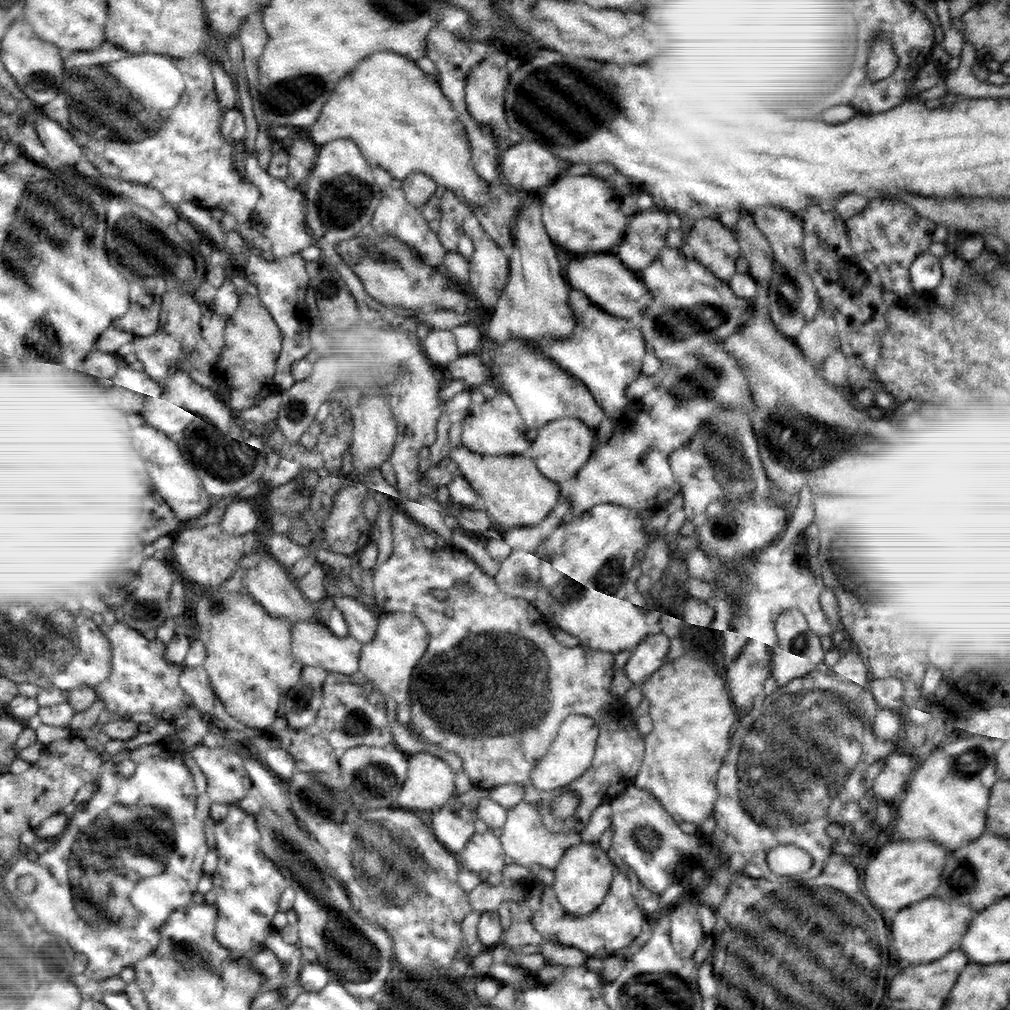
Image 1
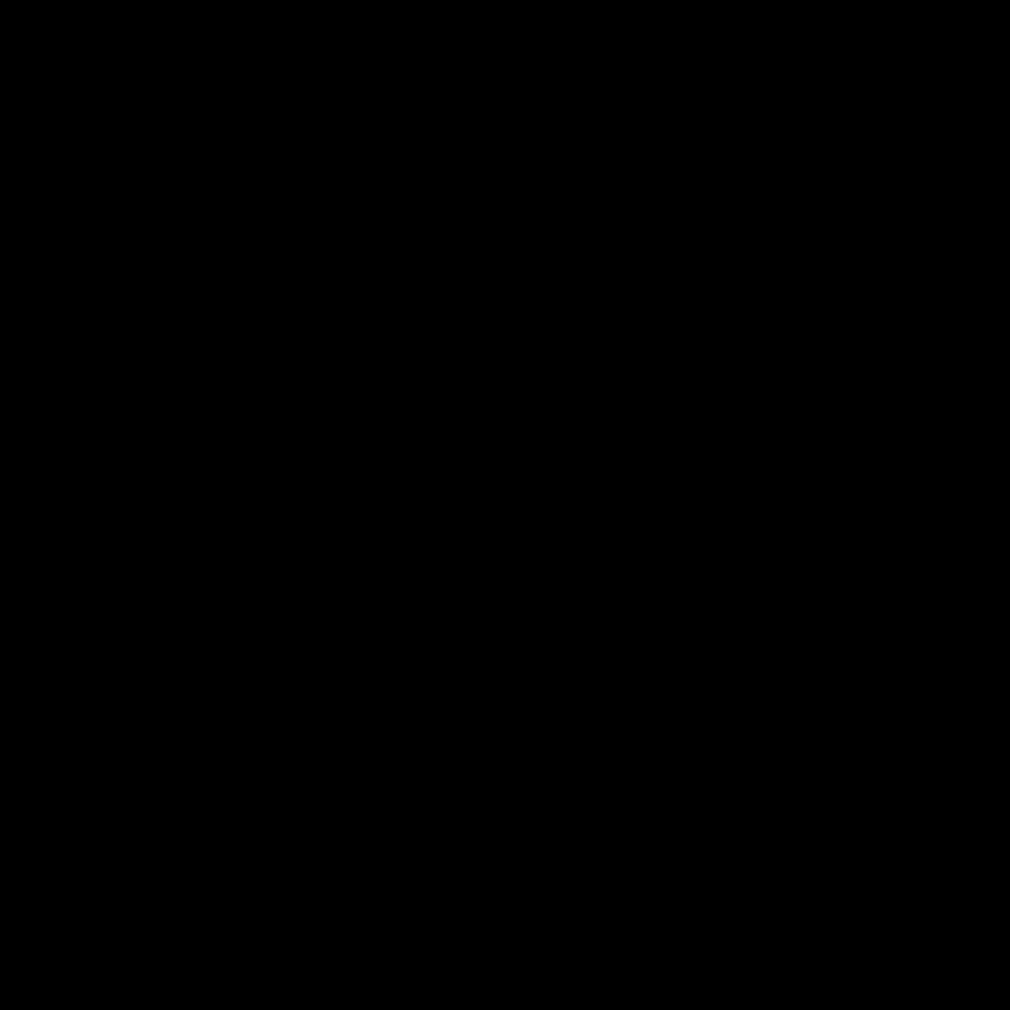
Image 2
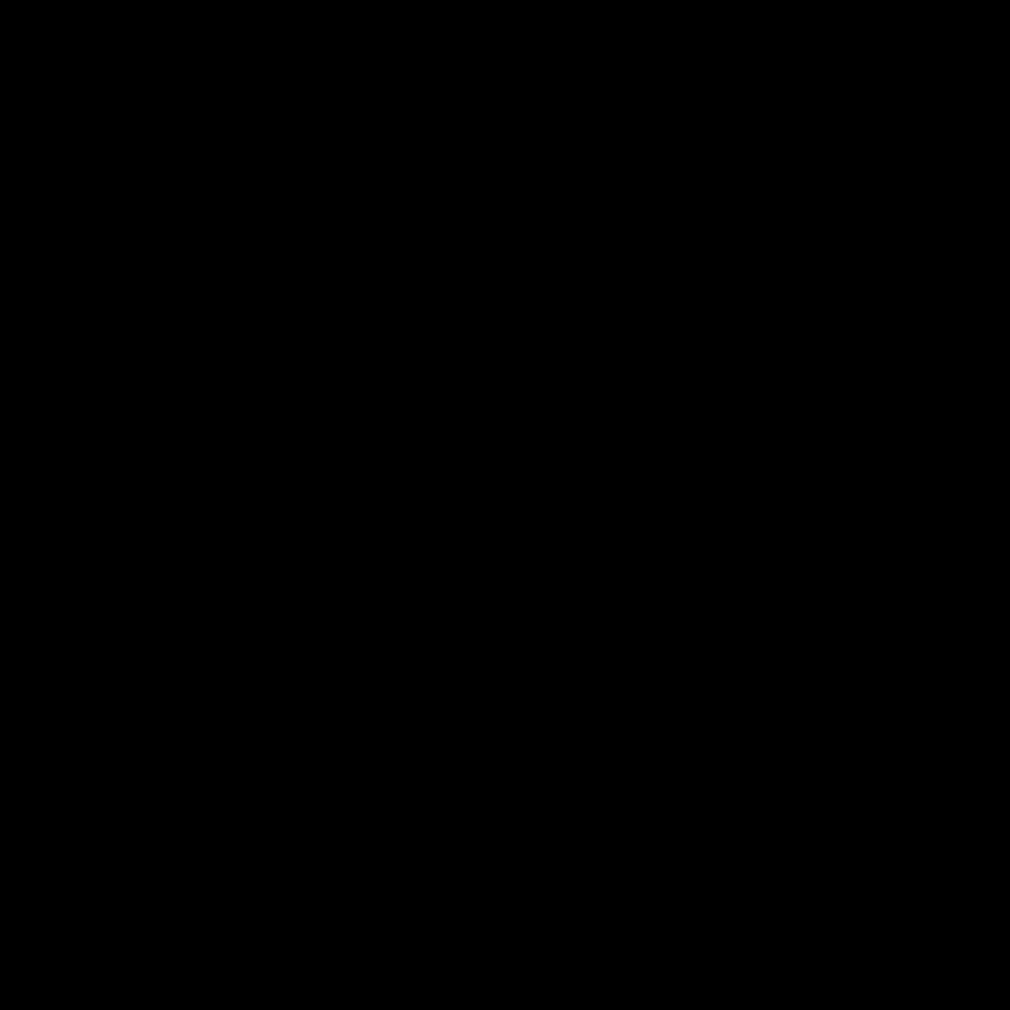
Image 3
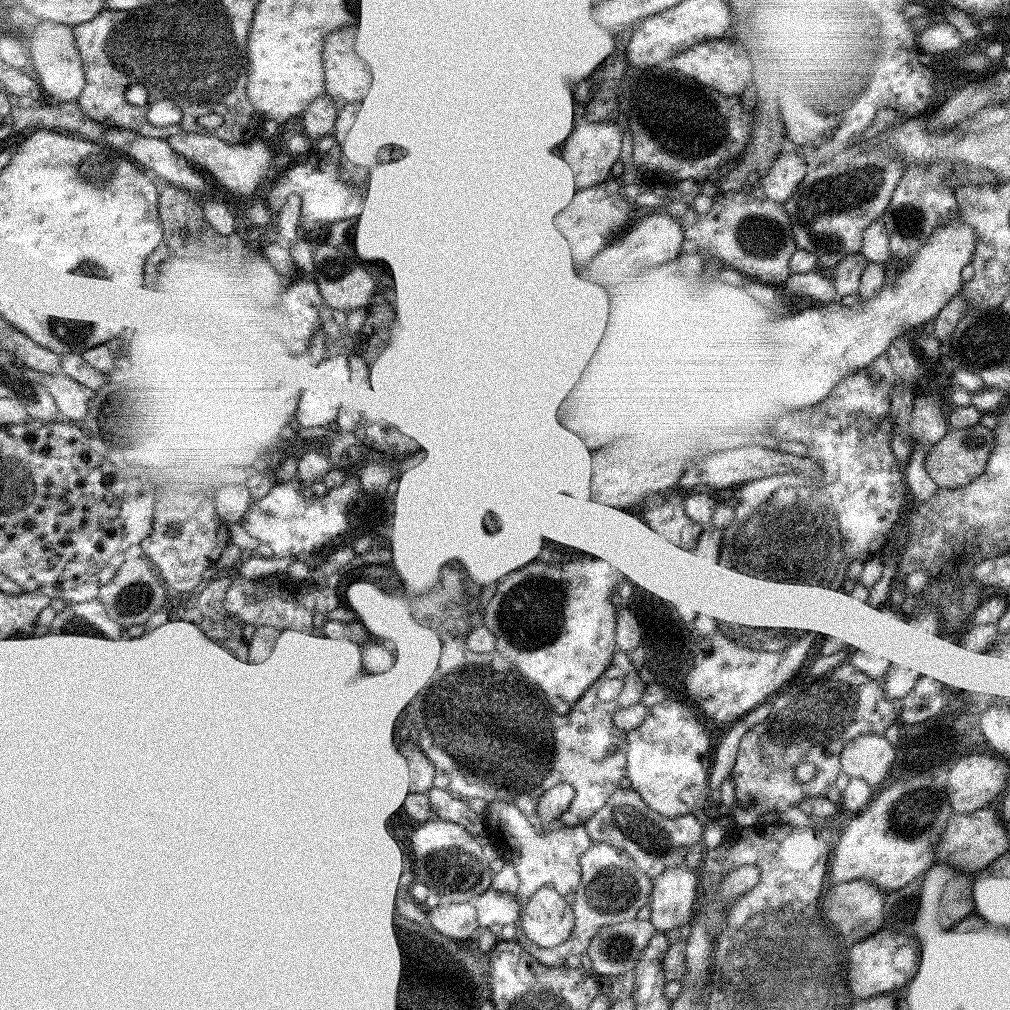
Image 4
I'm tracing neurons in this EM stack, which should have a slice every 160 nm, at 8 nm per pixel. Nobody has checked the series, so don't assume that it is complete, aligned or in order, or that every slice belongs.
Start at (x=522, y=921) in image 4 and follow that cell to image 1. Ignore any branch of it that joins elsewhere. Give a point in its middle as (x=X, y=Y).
(x=583, y=875)

